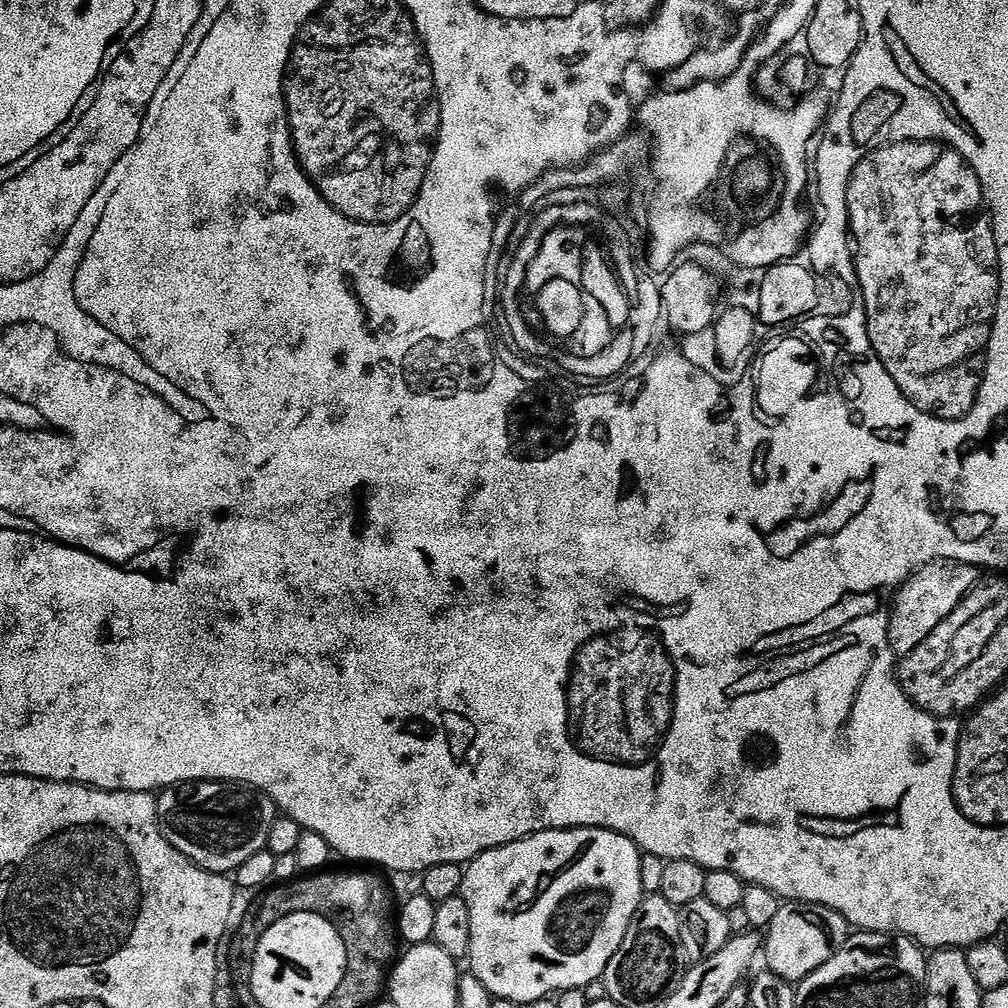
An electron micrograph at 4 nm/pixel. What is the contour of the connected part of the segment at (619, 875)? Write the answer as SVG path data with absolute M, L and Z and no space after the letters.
M555 828L549 832L536 832L525 840L510 842L501 848L491 848L476 857L464 868L464 881L462 882L462 895L464 901L470 906L470 922L472 926L472 954L470 957L471 975L476 976L490 990L493 998L522 1002L530 1006L539 1000L549 999L553 994L561 994L572 988L587 989L601 979L606 966L614 958L614 954L628 937L628 929L632 927L641 904L646 899L642 884L642 853L635 842L617 832L605 828Z

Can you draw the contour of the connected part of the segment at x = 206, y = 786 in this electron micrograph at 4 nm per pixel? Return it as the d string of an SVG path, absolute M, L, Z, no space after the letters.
M205 780L173 787L159 793L160 826L164 837L182 854L186 854L199 868L208 872L221 874L235 873L242 862L254 858L254 854L265 851L270 838L270 830L274 830L274 822L278 819L278 809L274 801L257 788L250 788L240 782L221 782Z

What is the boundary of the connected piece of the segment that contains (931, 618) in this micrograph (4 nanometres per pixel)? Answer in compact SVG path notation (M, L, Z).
M944 558L944 566L928 566L928 570L914 578L914 582L904 581L900 587L902 590L902 600L898 608L898 616L894 622L894 632L892 640L894 646L904 652L904 658L912 658L912 654L928 642L928 634L932 634L962 602L966 596L962 592L970 584L980 584L992 574L992 565L988 564L968 564L963 558Z

